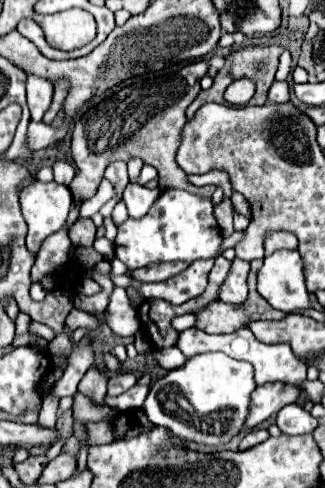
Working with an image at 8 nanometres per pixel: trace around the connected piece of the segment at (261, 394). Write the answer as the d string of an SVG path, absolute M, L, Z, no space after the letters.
M268 382L268 386L258 386L252 392L252 406L244 428L256 428L272 414L280 412L286 404L300 398L300 386L284 386L284 382Z

